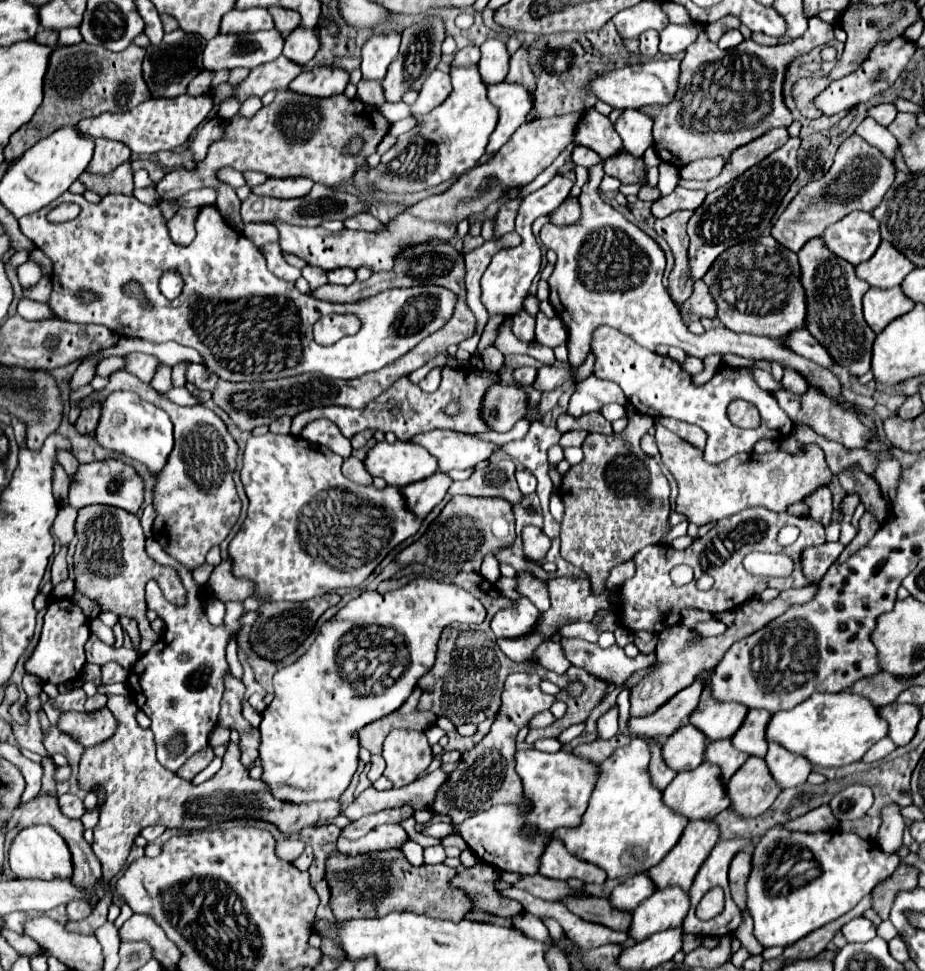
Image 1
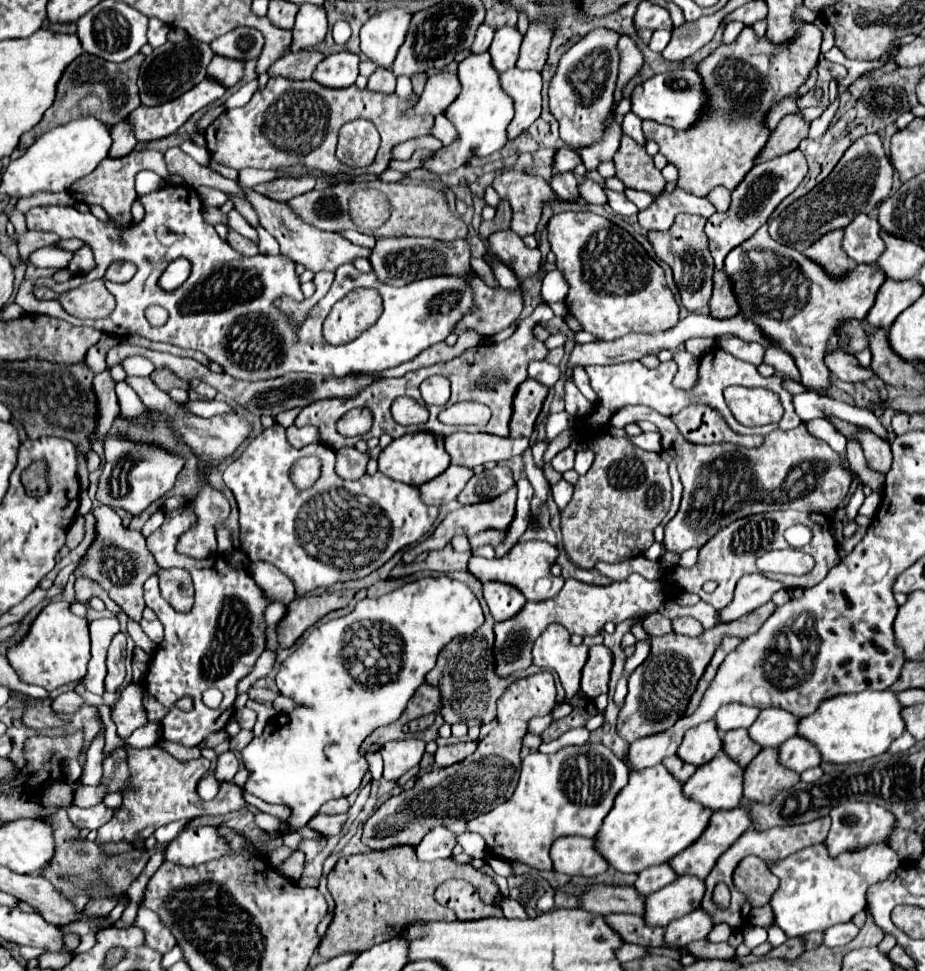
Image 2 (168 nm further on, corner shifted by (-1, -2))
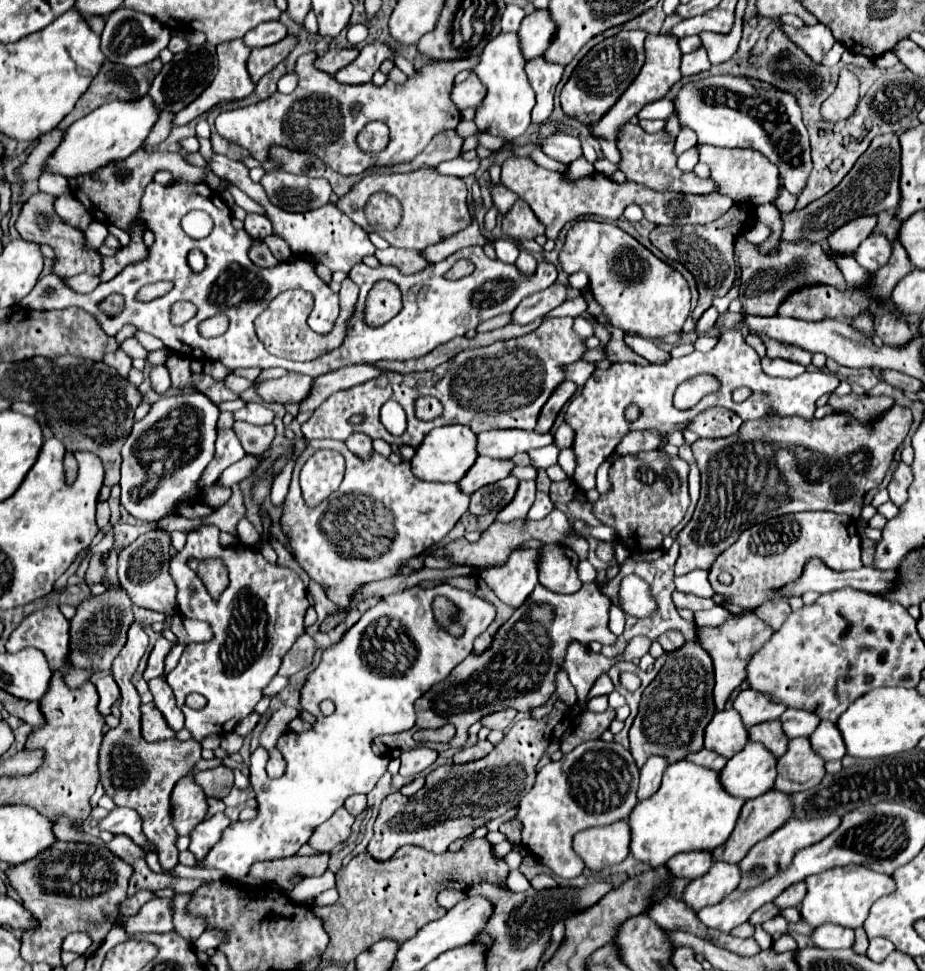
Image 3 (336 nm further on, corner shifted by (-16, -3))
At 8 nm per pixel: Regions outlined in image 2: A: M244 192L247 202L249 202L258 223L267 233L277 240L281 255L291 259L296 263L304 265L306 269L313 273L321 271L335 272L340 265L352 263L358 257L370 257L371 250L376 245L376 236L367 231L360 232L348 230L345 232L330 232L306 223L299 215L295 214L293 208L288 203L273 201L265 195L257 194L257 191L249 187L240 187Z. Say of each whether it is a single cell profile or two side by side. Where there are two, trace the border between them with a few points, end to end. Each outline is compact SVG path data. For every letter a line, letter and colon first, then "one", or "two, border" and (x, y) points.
A: two, border (340, 233), (355, 244), (371, 249)

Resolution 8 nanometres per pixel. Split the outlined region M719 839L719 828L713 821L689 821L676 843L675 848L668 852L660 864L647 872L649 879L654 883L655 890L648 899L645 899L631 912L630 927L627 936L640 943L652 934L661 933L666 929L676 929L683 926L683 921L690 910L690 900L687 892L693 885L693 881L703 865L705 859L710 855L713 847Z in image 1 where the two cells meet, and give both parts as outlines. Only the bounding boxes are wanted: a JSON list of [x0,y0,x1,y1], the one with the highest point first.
[[647,821,719,892],[627,887,690,943]]

